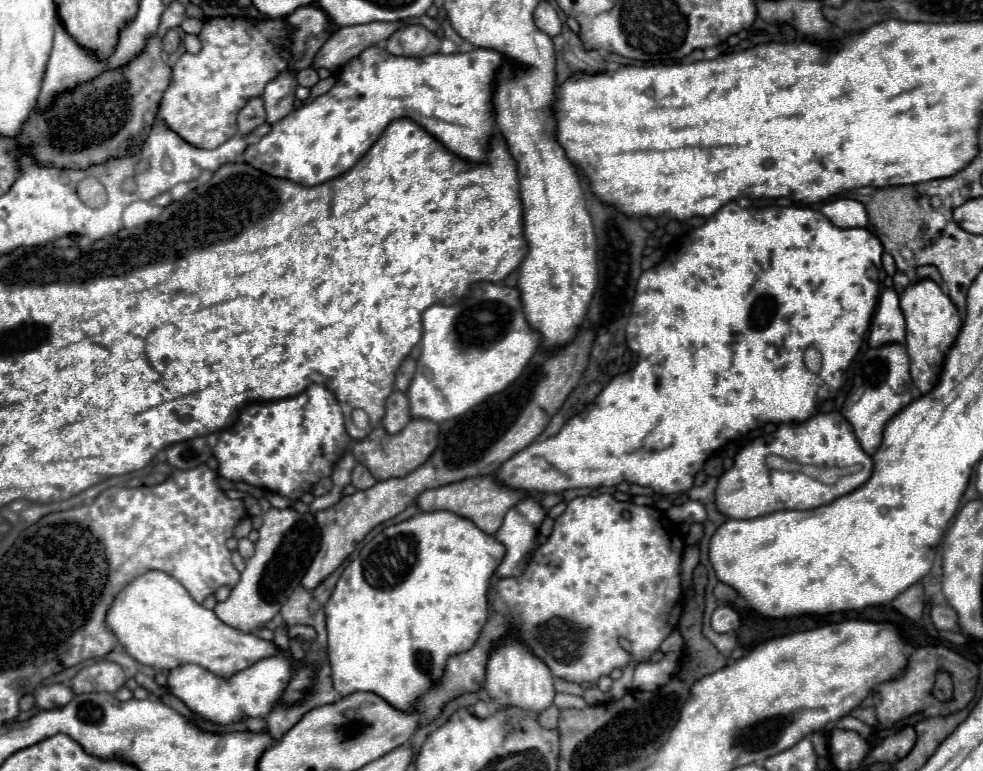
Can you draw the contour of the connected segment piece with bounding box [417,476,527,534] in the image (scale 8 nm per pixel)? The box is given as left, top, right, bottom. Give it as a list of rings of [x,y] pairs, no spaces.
[[[477,476],[463,482],[453,482],[441,488],[425,490],[417,498],[417,506],[421,512],[437,512],[437,510],[449,510],[457,516],[463,516],[471,520],[477,528],[481,528],[485,534],[495,534],[503,522],[503,516],[511,506],[515,506],[519,500],[523,500],[527,494],[509,490],[505,486],[499,486],[499,482],[493,476]]]

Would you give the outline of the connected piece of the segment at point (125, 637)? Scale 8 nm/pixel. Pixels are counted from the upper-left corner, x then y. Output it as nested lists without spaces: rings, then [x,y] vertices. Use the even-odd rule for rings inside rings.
[[[151,570],[131,580],[113,600],[105,624],[131,658],[155,670],[171,670],[189,662],[217,676],[233,676],[257,660],[275,654],[273,642],[229,628],[213,610],[195,602],[179,580],[161,570]]]

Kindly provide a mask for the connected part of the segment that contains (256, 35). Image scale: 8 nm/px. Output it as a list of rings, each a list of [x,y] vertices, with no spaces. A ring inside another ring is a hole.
[[[225,16],[207,20],[199,34],[199,40],[203,42],[201,52],[185,52],[175,64],[171,84],[159,102],[157,120],[161,120],[169,130],[173,130],[179,138],[195,148],[217,148],[237,134],[237,112],[247,104],[247,100],[261,96],[265,84],[271,82],[287,66],[289,54],[285,50],[279,52],[287,40],[287,30],[283,26],[283,20],[249,20]]]

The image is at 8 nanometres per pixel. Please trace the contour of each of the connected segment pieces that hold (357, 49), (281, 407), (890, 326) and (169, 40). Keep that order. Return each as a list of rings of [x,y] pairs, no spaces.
[[[371,22],[371,24],[341,28],[321,46],[317,56],[313,58],[311,68],[313,70],[327,68],[331,72],[339,72],[353,56],[359,56],[365,48],[387,40],[397,28],[399,24],[385,24],[385,22]]]
[[[311,384],[303,394],[297,394],[293,398],[245,406],[239,420],[219,434],[213,454],[219,462],[219,476],[233,482],[247,482],[259,488],[267,488],[271,492],[297,500],[299,496],[309,492],[321,478],[331,476],[333,464],[343,452],[347,452],[349,442],[351,438],[345,430],[343,412],[333,392],[329,392],[321,384]]]
[[[893,288],[881,292],[879,306],[874,313],[869,329],[869,346],[905,344],[905,318],[899,306],[899,296]]]
[[[169,30],[169,32],[165,34],[165,40],[163,40],[163,50],[165,50],[167,54],[173,54],[173,52],[179,48],[181,38],[183,38],[183,32],[181,32],[181,30]]]

